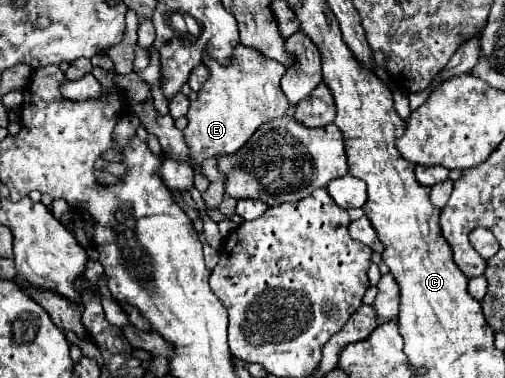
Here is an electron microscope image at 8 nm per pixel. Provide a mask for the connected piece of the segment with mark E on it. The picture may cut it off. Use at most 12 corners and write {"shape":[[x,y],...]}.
{"shape":[[237,46],[187,112],[197,164],[283,116],[283,64]]}

